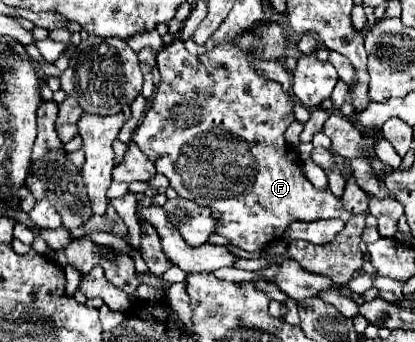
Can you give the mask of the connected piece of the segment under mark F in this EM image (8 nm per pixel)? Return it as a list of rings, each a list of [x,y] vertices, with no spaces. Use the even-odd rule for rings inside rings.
[[[259,21],[259,27],[251,35],[239,35],[239,43],[223,43],[203,55],[191,55],[183,39],[175,39],[171,45],[159,51],[157,69],[161,83],[153,103],[149,103],[143,121],[133,133],[133,141],[155,161],[159,173],[163,173],[179,197],[197,201],[205,199],[211,207],[213,219],[221,225],[215,233],[227,237],[233,245],[245,251],[259,251],[267,243],[281,239],[285,229],[293,221],[319,221],[319,219],[343,219],[351,215],[343,209],[341,197],[335,197],[329,189],[317,191],[301,171],[299,155],[293,151],[283,133],[293,117],[293,107],[287,101],[281,83],[259,75],[249,61],[271,61],[283,57],[289,45],[287,29],[277,21]]]

